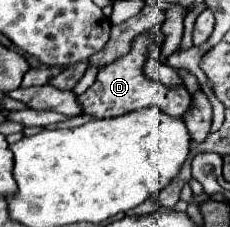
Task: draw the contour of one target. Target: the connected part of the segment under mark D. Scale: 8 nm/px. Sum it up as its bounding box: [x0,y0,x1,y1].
[80,32,190,118]

